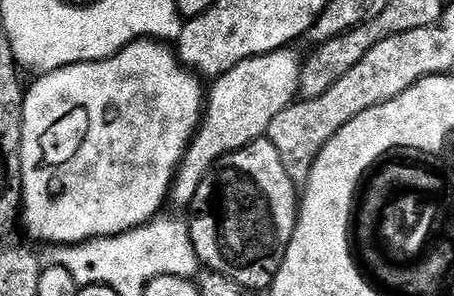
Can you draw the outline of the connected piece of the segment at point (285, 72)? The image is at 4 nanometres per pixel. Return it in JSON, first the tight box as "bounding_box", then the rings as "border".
{"bounding_box":[169,47,302,207],"border":[[[293,47],[274,49],[265,55],[242,60],[237,67],[214,80],[205,105],[203,120],[194,140],[180,162],[169,199],[177,207],[192,206],[197,187],[211,173],[216,162],[227,153],[239,150],[266,136],[270,123],[288,106],[295,103],[299,94],[302,56]]]}

